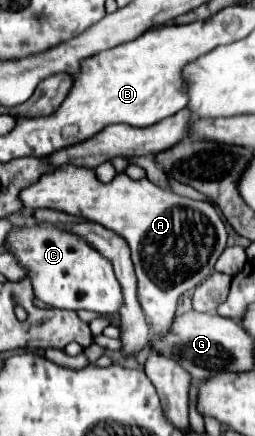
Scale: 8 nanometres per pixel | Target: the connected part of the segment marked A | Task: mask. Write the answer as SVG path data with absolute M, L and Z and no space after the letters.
M60 166L54 172L42 174L40 180L34 182L34 186L26 186L20 192L20 202L24 208L32 208L32 210L52 208L52 210L60 210L66 214L82 216L82 218L98 222L98 224L114 230L122 238L126 238L126 242L130 244L130 250L132 250L132 262L134 262L136 276L138 276L138 300L142 304L142 310L144 310L148 322L152 324L152 334L166 334L170 330L172 318L176 314L178 298L184 292L196 288L202 280L206 280L212 274L214 264L216 264L218 256L222 254L222 250L226 248L226 238L228 238L222 218L218 216L214 206L208 202L178 196L172 190L164 190L164 188L152 184L148 178L132 180L126 174L116 174L112 182L104 184L96 178L94 170L84 170L82 166L78 166L78 168L76 166Z

